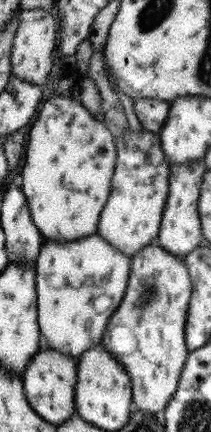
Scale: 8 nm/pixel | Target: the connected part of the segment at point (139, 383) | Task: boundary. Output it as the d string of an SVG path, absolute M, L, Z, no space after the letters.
M156 241L144 246L132 255L131 280L128 281L126 296L112 314L106 326L102 344L130 375L134 406L148 414L156 415L167 408L168 402L179 389L179 381L186 365L187 340L184 340L184 324L192 292L192 281L183 258L173 255Z

